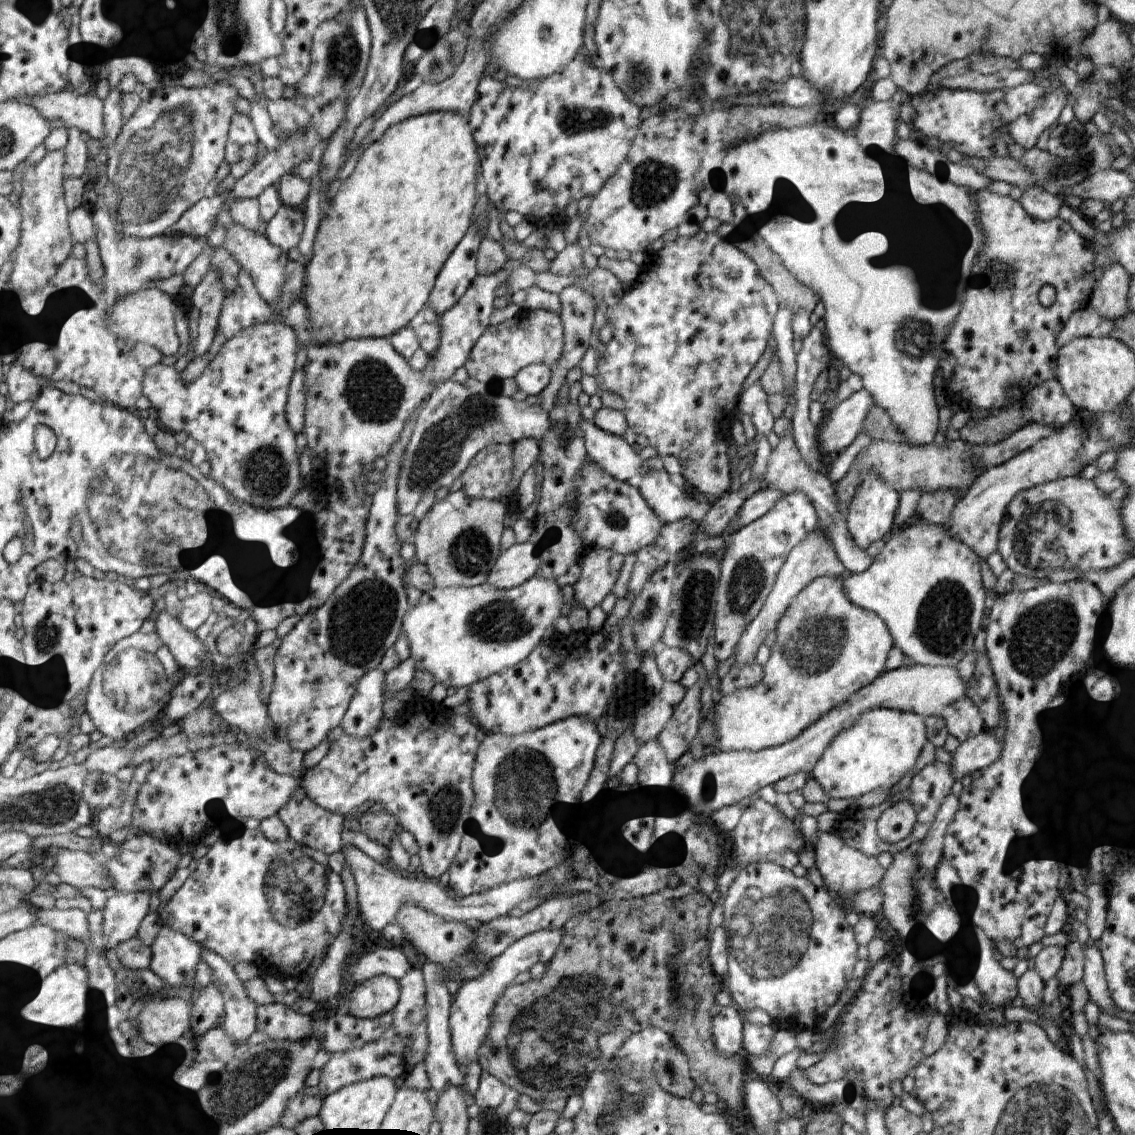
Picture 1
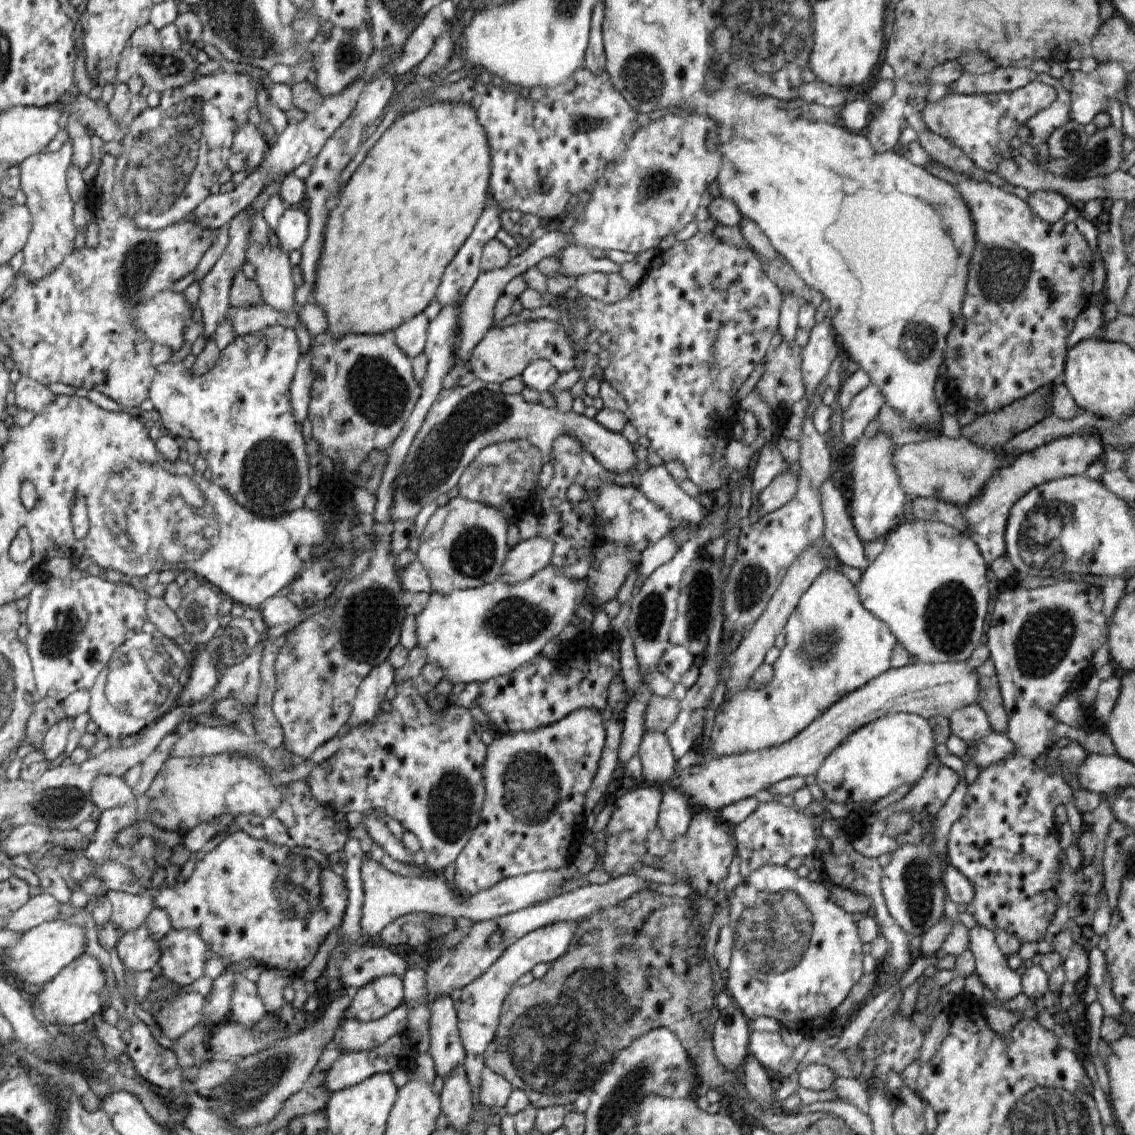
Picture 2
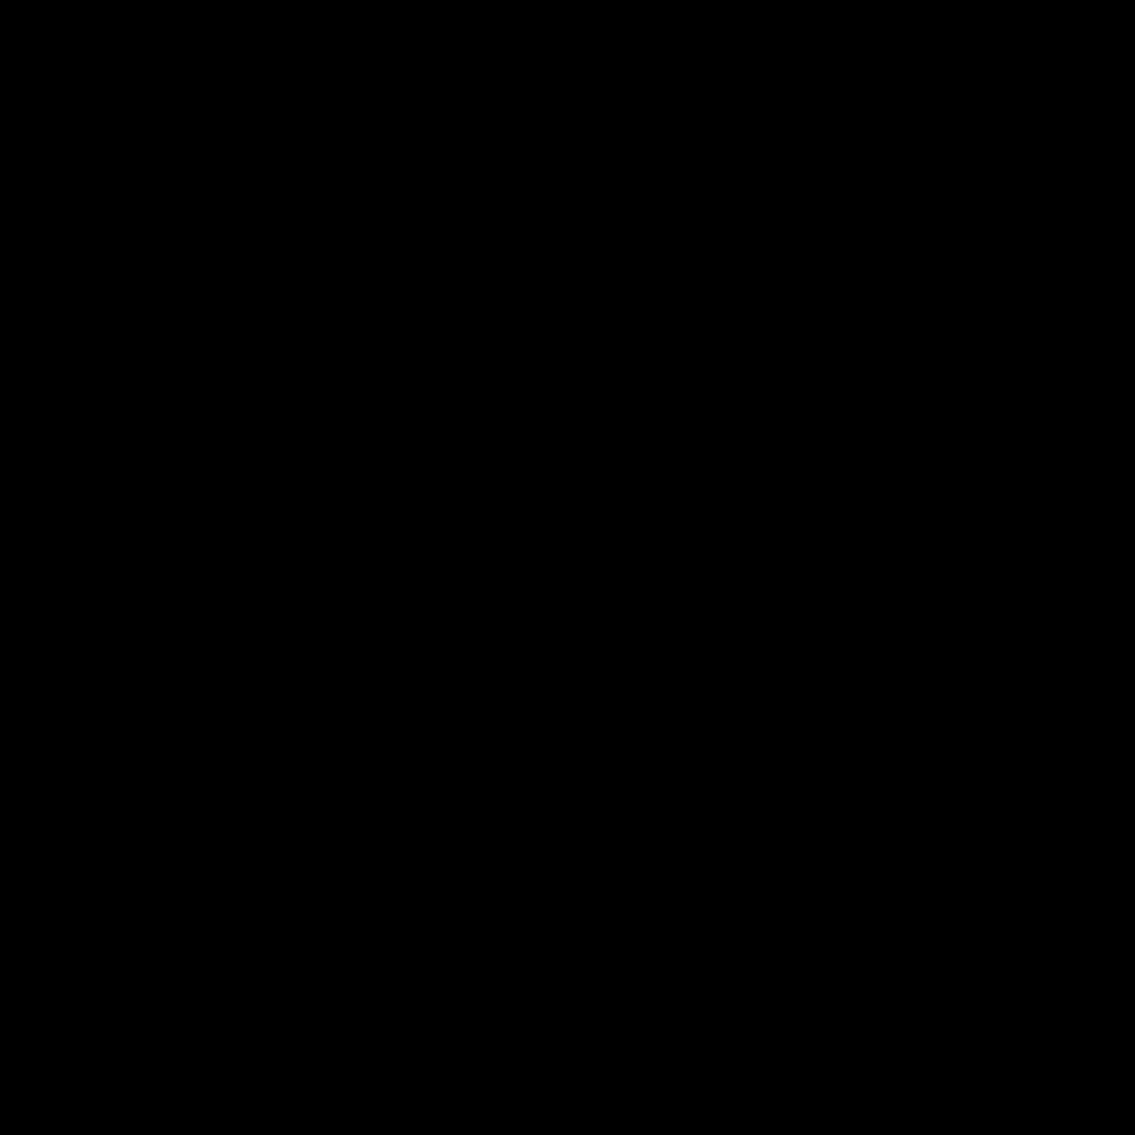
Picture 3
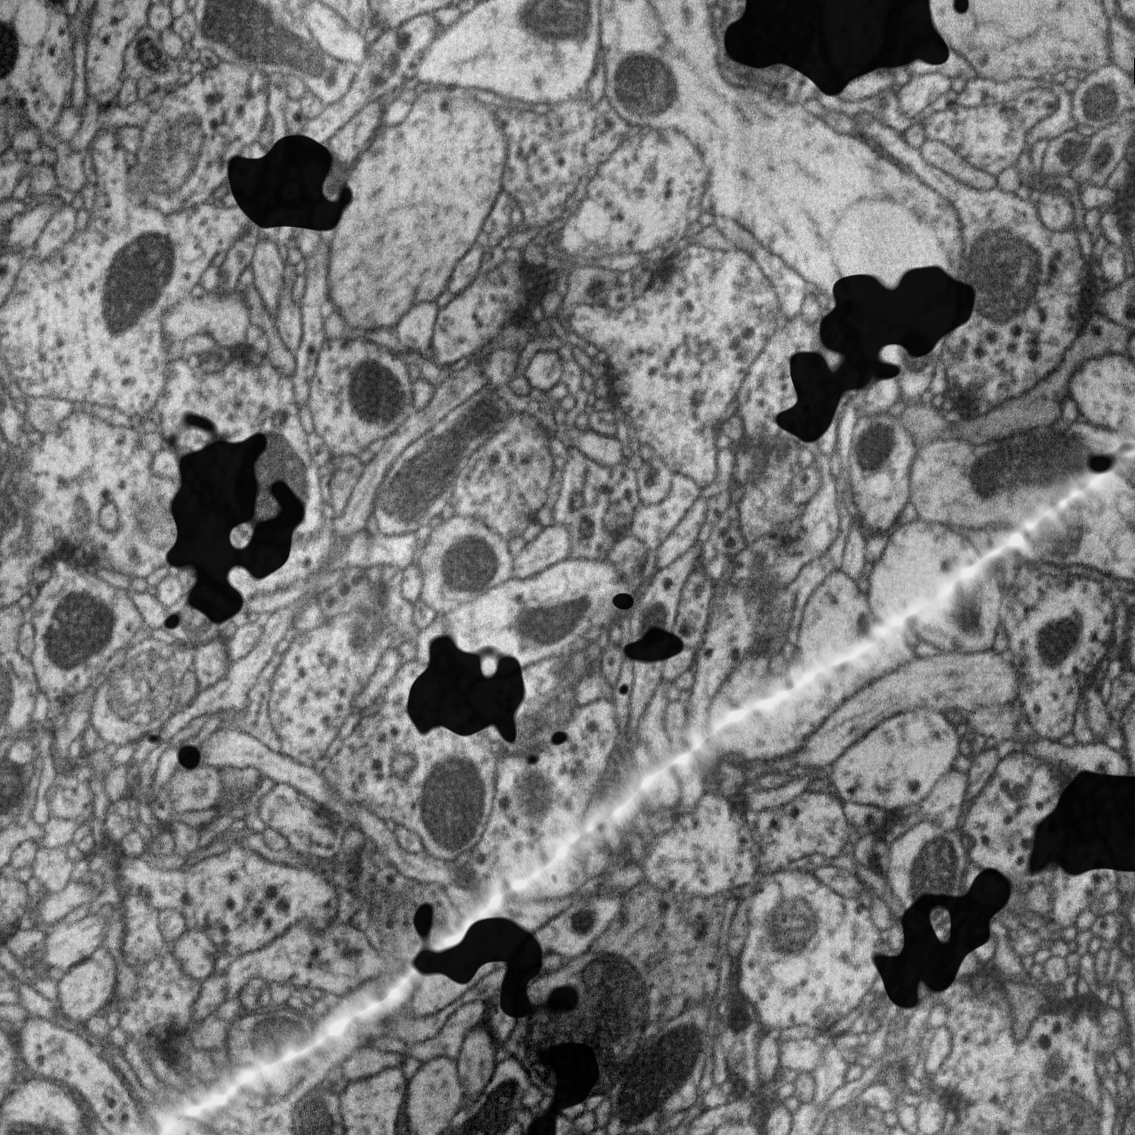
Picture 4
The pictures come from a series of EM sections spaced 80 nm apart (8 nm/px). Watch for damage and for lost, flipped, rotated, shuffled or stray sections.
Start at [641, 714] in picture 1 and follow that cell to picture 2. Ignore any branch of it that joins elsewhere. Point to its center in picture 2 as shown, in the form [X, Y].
[663, 712]

